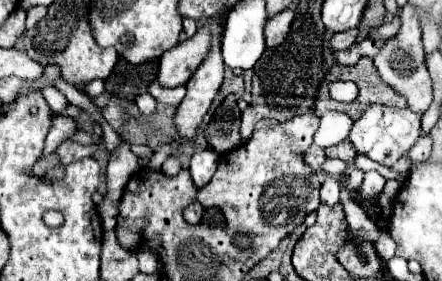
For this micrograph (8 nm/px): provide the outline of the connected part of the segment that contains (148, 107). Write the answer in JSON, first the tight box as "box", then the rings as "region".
{"box":[136,93,157,115],"region":[[[148,93],[146,95],[140,95],[136,99],[136,103],[138,103],[138,109],[140,109],[142,115],[152,115],[156,111],[157,101],[154,101]]]}

